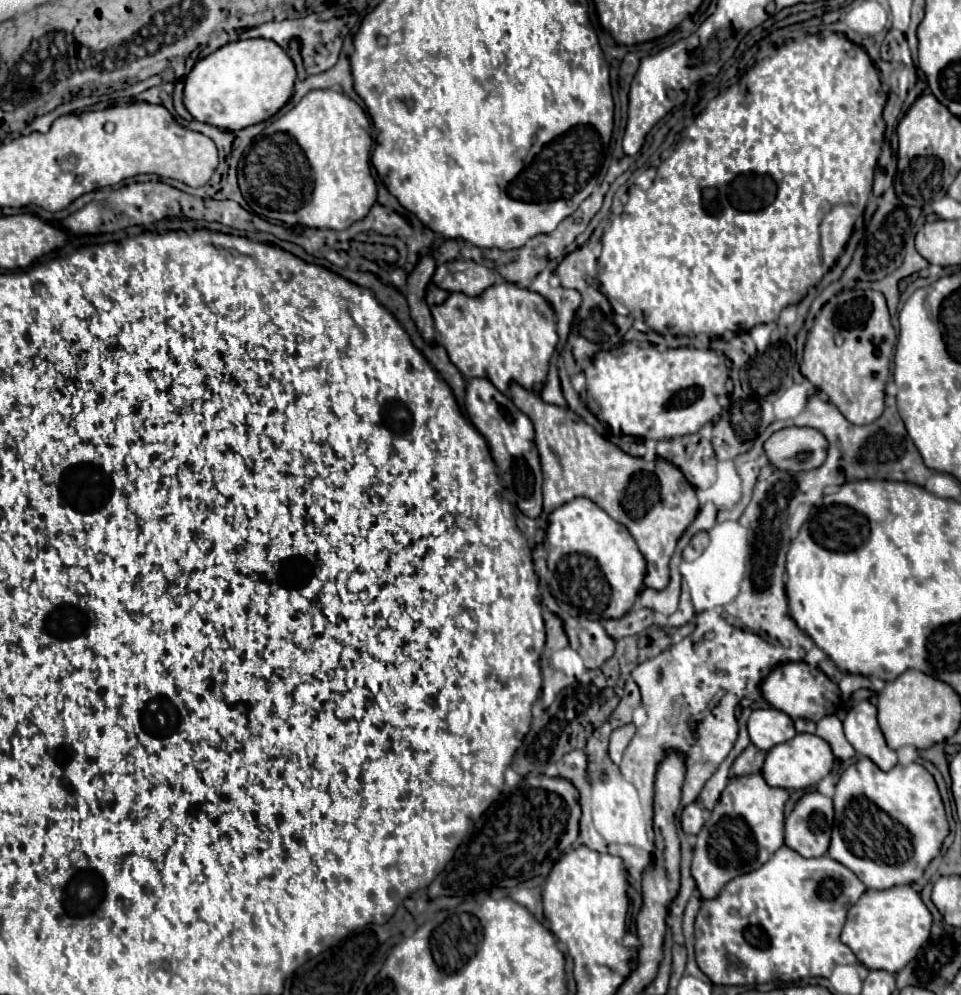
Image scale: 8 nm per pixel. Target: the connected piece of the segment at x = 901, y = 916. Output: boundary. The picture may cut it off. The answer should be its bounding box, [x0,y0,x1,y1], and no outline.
[842,885,932,973]

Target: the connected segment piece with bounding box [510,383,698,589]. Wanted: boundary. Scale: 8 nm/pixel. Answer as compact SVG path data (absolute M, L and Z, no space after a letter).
M512 383L510 397L514 405L530 417L536 429L536 447L544 467L544 511L550 513L572 497L588 497L612 519L626 525L646 559L646 587L664 589L668 585L668 561L678 537L698 513L698 497L684 473L670 461L658 457L644 461L624 453L614 443L598 435L574 411L548 405L532 391Z

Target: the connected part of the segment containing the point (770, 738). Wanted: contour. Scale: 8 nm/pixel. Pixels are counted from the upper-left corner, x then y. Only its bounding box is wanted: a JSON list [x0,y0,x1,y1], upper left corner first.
[748,709,796,751]

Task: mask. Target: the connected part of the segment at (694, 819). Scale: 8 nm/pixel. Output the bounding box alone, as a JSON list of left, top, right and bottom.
[680,803,706,835]

